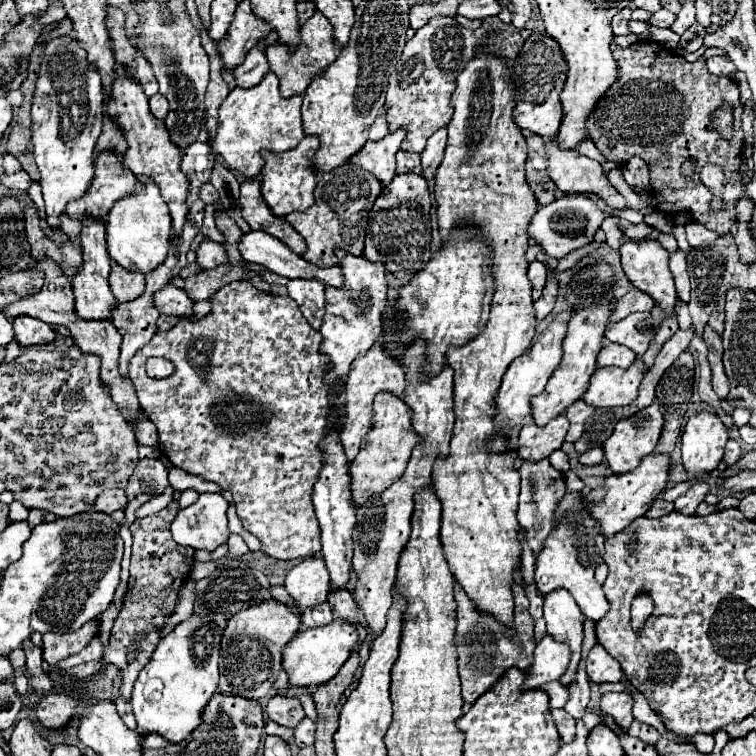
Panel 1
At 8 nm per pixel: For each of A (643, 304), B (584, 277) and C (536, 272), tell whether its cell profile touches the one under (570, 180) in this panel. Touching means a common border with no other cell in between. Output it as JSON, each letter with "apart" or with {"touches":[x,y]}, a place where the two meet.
{"A":"apart","B":"apart","C":"apart"}

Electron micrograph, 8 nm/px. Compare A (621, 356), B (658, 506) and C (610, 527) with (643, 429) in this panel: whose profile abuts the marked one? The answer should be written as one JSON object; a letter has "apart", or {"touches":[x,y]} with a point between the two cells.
{"A":"apart","B":"apart","C":{"touches":[632,469]}}

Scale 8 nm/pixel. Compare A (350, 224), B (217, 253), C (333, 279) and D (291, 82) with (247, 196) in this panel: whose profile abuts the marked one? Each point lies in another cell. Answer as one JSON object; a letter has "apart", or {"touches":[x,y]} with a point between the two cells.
{"A":{"touches":[298,232]},"B":"apart","C":{"touches":[278,240]},"D":"apart"}

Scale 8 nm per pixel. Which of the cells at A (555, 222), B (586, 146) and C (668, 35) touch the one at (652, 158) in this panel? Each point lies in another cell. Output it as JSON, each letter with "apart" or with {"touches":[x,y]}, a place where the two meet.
{"A":"apart","B":{"touches":[599,149]},"C":{"touches":[661,45]}}

